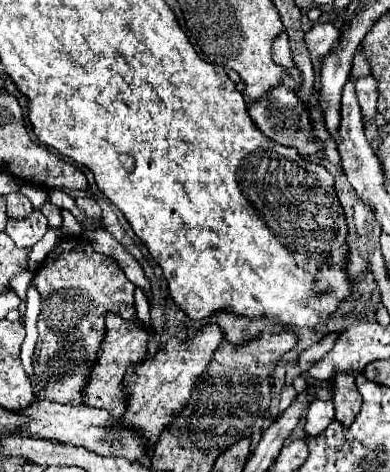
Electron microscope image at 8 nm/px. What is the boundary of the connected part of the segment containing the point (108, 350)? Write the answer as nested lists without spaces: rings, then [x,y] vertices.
[[[106,315],[106,335],[98,347],[98,355],[96,355],[96,363],[88,375],[88,383],[82,389],[82,401],[88,407],[98,407],[98,409],[106,409],[110,411],[110,415],[114,417],[114,421],[108,423],[108,427],[112,427],[112,423],[120,421],[120,415],[124,415],[124,397],[120,395],[120,387],[124,387],[124,375],[130,367],[136,367],[140,363],[140,359],[146,359],[146,345],[148,345],[148,331],[142,323],[124,323],[124,319],[120,319],[118,315]]]

